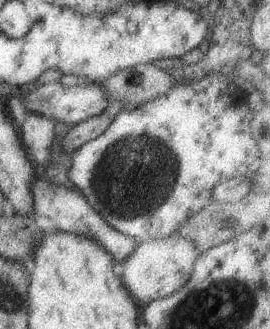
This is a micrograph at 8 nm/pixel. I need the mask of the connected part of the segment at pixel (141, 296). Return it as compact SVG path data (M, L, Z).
M177 234L162 239L140 241L138 247L119 263L118 273L124 285L137 302L149 304L183 288L192 276L195 261L201 254L189 237Z

